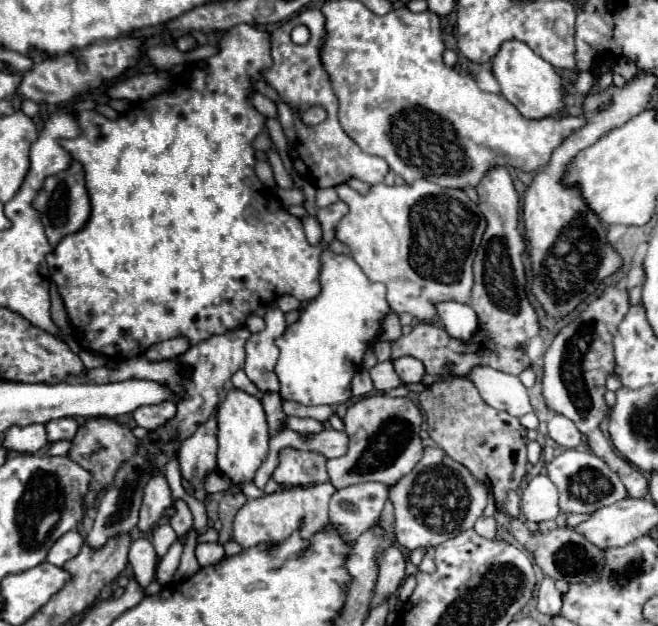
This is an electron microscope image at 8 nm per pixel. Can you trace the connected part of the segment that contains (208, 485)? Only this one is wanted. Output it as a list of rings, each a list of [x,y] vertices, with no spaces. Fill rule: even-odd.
[[[211,471],[204,483],[204,488],[208,494],[227,491],[229,487],[231,487],[231,479],[221,471]]]

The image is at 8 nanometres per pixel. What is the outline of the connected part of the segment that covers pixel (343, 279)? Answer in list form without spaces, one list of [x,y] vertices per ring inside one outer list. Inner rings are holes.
[[[331,249],[321,255],[321,293],[311,299],[299,313],[299,319],[285,329],[285,333],[275,339],[279,347],[279,359],[275,365],[275,375],[281,383],[281,399],[297,401],[303,405],[339,405],[351,399],[351,379],[359,369],[367,345],[373,345],[379,337],[383,319],[391,313],[385,301],[385,287],[373,285],[351,255],[337,255]]]

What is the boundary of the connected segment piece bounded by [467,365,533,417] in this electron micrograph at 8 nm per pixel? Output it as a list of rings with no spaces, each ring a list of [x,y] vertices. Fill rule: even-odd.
[[[479,365],[467,373],[467,379],[473,381],[483,401],[495,409],[501,409],[513,417],[523,417],[525,413],[533,411],[527,387],[515,375]]]

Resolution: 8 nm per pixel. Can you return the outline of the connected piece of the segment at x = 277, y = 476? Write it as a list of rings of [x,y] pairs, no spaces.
[[[285,447],[279,451],[279,465],[273,471],[273,479],[283,487],[323,483],[329,481],[325,463],[327,457],[321,453]]]

